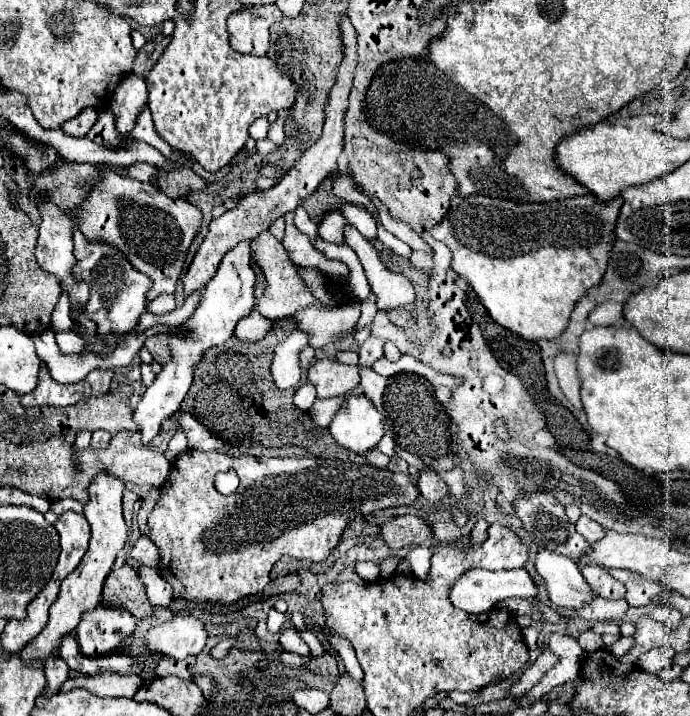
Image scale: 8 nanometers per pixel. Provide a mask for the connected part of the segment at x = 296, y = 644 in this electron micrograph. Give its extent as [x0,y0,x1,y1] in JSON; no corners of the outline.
[281,628,309,656]

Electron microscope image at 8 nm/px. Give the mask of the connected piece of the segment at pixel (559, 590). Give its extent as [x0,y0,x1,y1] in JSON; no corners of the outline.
[535,548,595,608]

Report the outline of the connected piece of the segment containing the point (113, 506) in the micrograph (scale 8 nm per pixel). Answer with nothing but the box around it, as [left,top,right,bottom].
[21,472,127,662]

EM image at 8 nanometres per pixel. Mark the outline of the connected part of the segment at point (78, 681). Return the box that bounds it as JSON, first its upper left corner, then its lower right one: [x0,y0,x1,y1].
[59,674,141,698]

